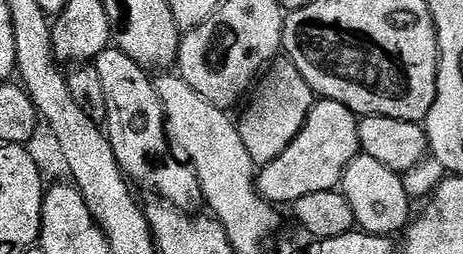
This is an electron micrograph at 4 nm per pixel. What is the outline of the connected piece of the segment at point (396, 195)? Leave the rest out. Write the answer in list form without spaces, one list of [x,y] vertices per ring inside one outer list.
[[[362,153],[347,166],[341,190],[349,205],[353,205],[353,217],[358,230],[368,231],[370,235],[395,237],[395,234],[398,236],[410,224],[413,210],[411,211],[411,199],[407,196],[403,179],[400,172],[389,169],[381,165],[381,161]]]

